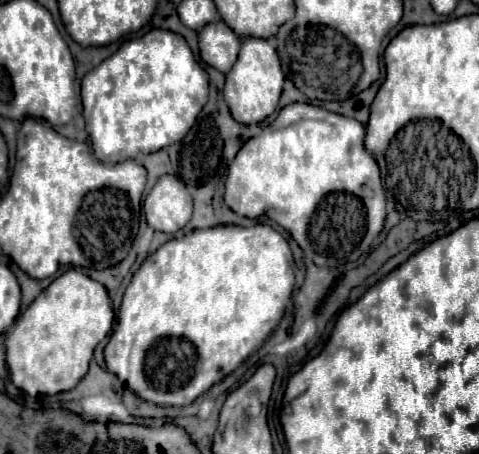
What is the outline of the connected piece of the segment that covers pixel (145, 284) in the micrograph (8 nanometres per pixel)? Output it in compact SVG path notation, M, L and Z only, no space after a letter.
M255 224L255 226L213 226L207 230L193 230L185 234L183 238L173 238L165 242L155 254L151 254L141 268L133 274L131 284L123 294L121 306L117 314L117 325L113 329L109 342L104 349L104 358L107 369L122 380L129 390L133 390L141 400L161 404L161 406L189 406L195 398L205 394L215 382L221 382L227 374L231 374L241 362L249 358L267 338L269 334L277 328L277 324L283 318L285 306L291 298L295 284L293 276L293 254L287 244L287 240L273 230L269 224Z

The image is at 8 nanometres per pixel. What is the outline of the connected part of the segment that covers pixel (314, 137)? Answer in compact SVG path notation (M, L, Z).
M289 104L259 136L247 140L233 164L229 164L225 202L239 216L267 216L283 226L317 266L341 266L355 260L369 250L385 222L385 190L379 166L367 154L363 138L365 126L355 118L333 114L313 104Z

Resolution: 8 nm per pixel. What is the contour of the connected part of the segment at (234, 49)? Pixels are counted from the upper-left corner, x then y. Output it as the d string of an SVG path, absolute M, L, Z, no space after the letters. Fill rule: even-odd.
M221 20L207 24L199 32L201 60L207 62L209 66L217 68L223 74L227 74L231 70L231 66L235 64L239 46L241 46L241 40L237 38L237 34Z

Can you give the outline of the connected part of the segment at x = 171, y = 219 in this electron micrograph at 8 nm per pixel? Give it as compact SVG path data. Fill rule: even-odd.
M161 176L143 202L147 224L159 232L177 232L193 212L193 198L177 176Z

